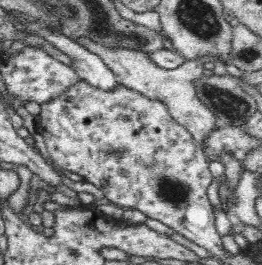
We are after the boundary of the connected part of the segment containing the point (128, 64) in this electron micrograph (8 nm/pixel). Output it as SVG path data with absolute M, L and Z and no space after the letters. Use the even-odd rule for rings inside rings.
M88 40L78 42L86 46L88 50L100 56L104 63L116 74L117 81L122 85L138 91L141 95L149 99L162 101L167 107L174 120L183 125L196 138L198 143L201 139L209 135L213 130L215 117L202 106L196 98L196 87L193 81L202 73L206 72L204 62L194 58L185 60L175 69L163 69L148 60L148 53L141 51L128 51L127 49L106 49L101 45L96 45Z

